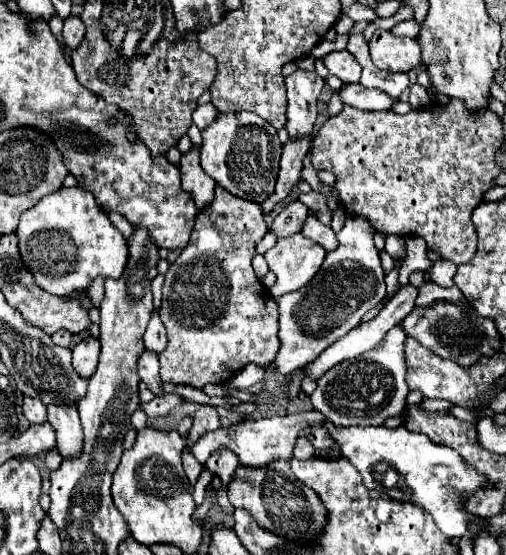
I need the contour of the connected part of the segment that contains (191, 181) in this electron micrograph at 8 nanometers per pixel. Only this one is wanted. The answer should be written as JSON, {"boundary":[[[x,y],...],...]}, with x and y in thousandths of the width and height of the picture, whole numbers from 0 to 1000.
{"boundary":[[[379,268],[375,276],[360,279],[356,312],[360,312],[360,341],[379,351],[383,369],[391,373],[391,384],[395,384],[399,377],[407,377],[419,366],[427,330],[423,330],[423,323],[403,315],[403,308],[395,301],[391,268]]]}

